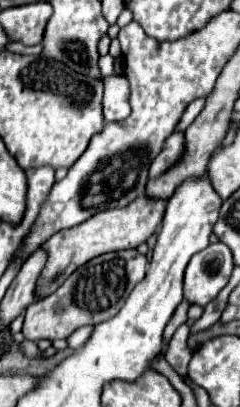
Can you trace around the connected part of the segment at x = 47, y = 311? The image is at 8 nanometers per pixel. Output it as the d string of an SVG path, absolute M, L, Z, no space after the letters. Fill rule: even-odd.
M118 250L92 258L90 262L80 266L56 292L42 300L36 300L34 304L30 304L30 308L26 308L22 326L24 338L32 342L38 342L42 338L68 338L80 326L100 324L112 318L126 302L126 296L130 296L134 286L144 278L144 274L146 256L142 256L138 250ZM58 304L64 306L64 312L54 312Z

